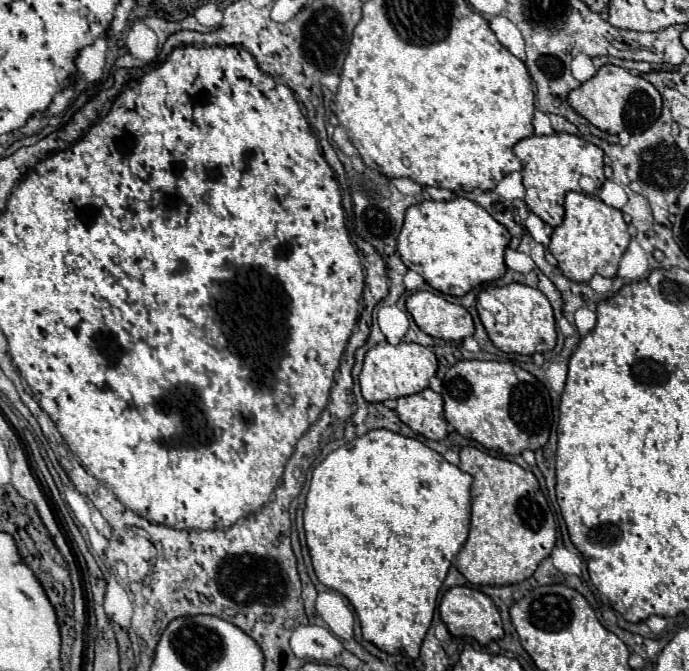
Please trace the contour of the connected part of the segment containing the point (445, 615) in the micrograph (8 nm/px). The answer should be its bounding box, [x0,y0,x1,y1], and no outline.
[440,586,504,644]

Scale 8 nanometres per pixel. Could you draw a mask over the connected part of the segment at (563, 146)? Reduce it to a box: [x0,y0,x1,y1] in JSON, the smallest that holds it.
[514,132,606,228]

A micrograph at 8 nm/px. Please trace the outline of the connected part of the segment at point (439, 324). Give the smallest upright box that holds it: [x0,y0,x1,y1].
[406,290,474,340]

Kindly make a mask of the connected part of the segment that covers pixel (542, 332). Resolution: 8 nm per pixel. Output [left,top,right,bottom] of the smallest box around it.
[477,282,556,354]

